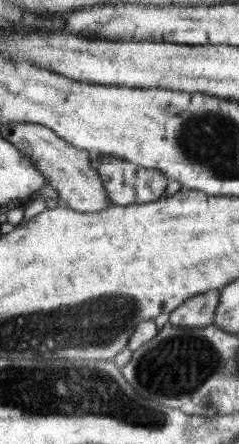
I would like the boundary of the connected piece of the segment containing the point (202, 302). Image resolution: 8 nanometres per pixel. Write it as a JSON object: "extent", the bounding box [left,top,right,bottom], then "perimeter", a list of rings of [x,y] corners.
{"extent":[169,289,219,328],"perimeter":[[[219,289],[198,293],[170,313],[169,322],[175,326],[204,328],[214,323],[215,310],[219,305]]]}

